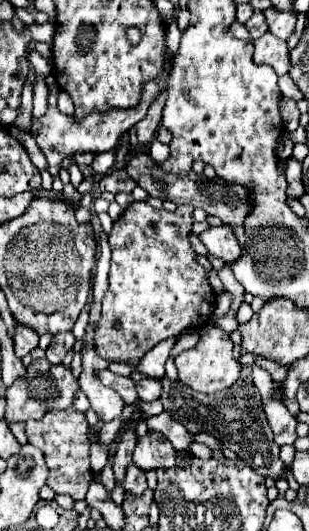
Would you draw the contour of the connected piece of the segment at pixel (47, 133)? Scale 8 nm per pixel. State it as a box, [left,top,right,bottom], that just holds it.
[31,22,181,176]

